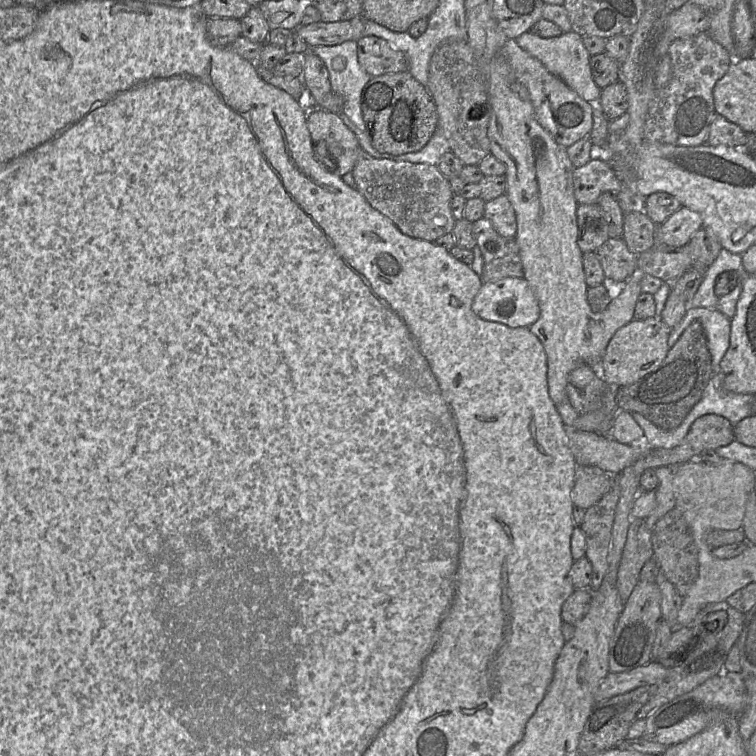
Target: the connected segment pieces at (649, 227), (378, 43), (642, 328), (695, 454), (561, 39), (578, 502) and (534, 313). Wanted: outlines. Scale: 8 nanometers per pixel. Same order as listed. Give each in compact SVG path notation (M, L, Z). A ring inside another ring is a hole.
M644 211L624 214L623 239L630 251L640 254L656 246L656 225Z
M364 35L357 41L357 55L359 64L371 76L408 71L405 54L374 35Z
M658 317L645 320L633 319L616 331L600 361L602 379L616 389L635 383L653 372L666 357L671 329Z
M707 414L697 418L683 441L671 449L650 448L642 457L645 469L678 465L698 459L704 450L714 450L729 445L735 439L733 426L724 417Z
M525 32L514 39L518 46L538 59L549 72L563 80L569 88L592 106L599 102L601 91L593 80L588 50L583 44L582 36L576 32L563 32L551 38L542 38L531 32Z
M596 466L577 467L571 497L574 506L588 509L608 493L618 475L612 475Z
M524 278L483 282L472 308L480 318L509 327L530 327L540 316L538 300Z

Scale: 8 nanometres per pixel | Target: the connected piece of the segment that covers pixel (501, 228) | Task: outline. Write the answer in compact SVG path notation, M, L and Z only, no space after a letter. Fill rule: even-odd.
M503 194L493 200L489 200L485 203L484 218L491 221L494 229L499 235L505 238L514 238L517 232L516 214L512 203L509 198Z

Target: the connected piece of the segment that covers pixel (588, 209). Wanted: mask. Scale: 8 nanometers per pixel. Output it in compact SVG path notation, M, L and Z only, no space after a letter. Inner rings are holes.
M578 204L578 246L583 253L595 252L610 238L609 225L598 204Z

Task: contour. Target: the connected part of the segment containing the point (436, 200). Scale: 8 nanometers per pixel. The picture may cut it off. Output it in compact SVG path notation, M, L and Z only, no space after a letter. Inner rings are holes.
M359 148L352 174L356 190L404 234L435 242L439 237L452 233L456 223L451 211L454 191L449 179L436 165L377 159Z

